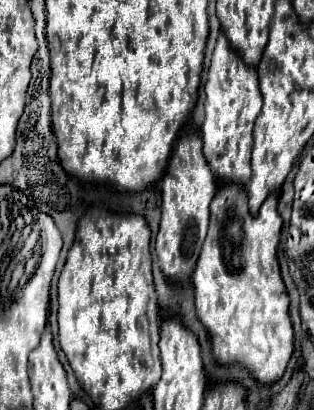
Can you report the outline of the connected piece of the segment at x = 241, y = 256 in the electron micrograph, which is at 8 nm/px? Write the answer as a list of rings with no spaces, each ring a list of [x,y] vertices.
[[[222,182],[210,202],[210,226],[202,252],[192,272],[194,292],[196,292],[196,314],[200,322],[210,332],[212,352],[218,364],[238,362],[242,364],[256,380],[274,382],[278,380],[292,356],[292,322],[288,316],[288,296],[280,276],[278,266],[278,242],[280,242],[282,218],[278,214],[278,192],[270,192],[258,214],[250,214],[246,190],[236,182]]]

